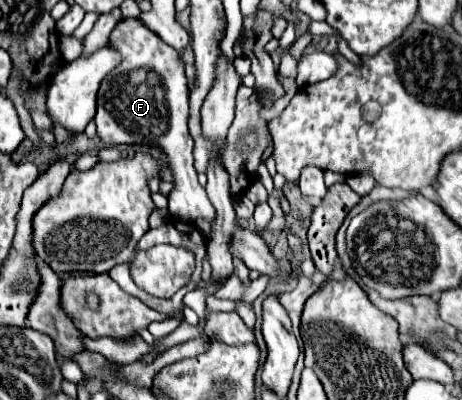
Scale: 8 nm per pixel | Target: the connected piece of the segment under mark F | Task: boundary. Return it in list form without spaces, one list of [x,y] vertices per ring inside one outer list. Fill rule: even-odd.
[[[121,20],[109,38],[109,48],[121,54],[121,64],[111,70],[97,92],[97,136],[107,146],[143,144],[161,148],[171,166],[175,188],[169,194],[169,214],[187,222],[197,218],[213,220],[213,206],[205,188],[197,180],[193,166],[193,138],[187,128],[189,90],[183,64],[177,62],[179,52],[153,34],[141,20]]]

